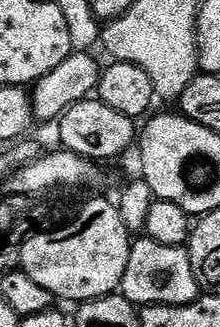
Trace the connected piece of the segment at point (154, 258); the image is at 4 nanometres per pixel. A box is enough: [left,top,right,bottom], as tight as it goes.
[121,236,201,308]

